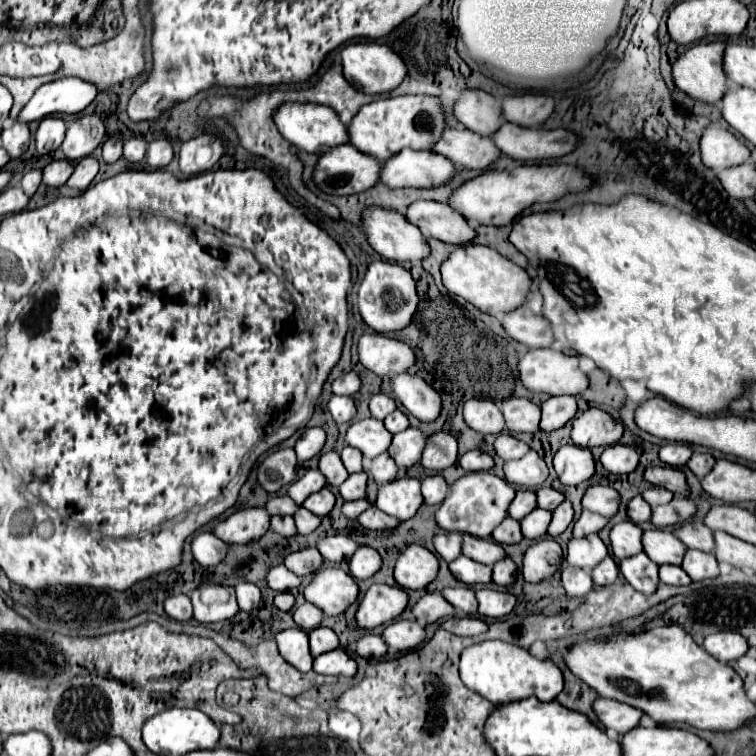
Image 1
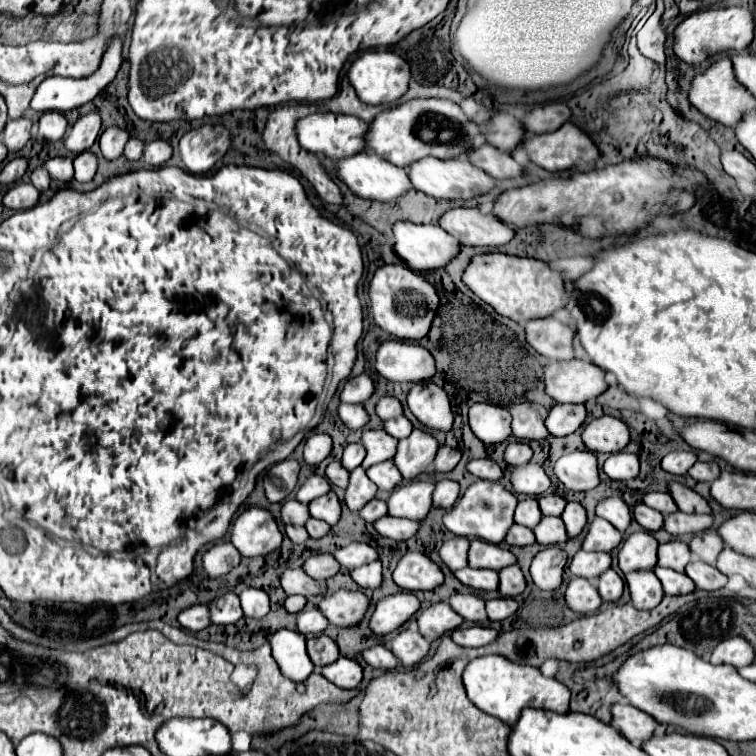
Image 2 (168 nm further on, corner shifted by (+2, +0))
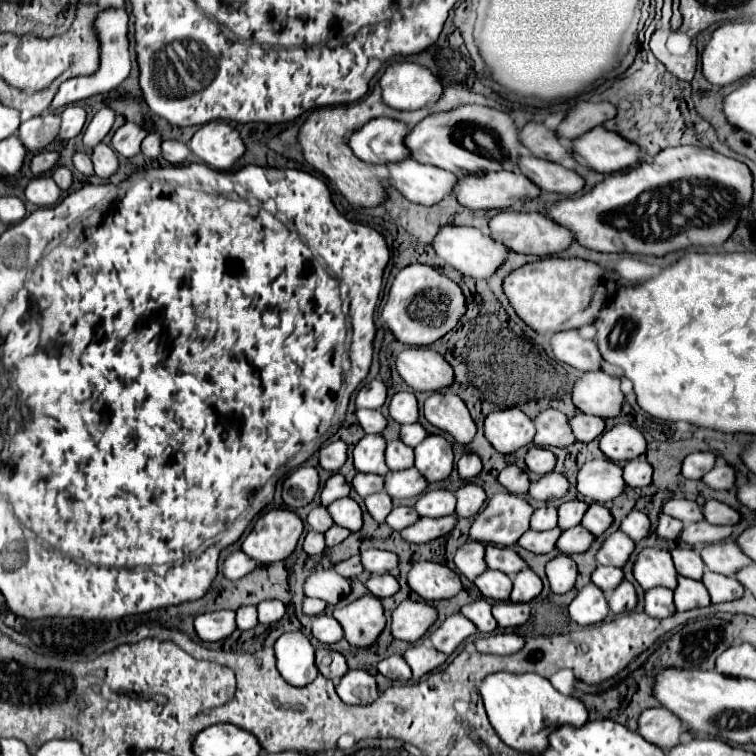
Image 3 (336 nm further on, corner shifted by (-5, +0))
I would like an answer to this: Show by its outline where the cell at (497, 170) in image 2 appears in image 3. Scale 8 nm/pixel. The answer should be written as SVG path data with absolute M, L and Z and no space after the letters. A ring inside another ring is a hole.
M531 155L519 157L519 171L525 177L529 177L539 189L545 189L545 191L573 195L583 189L583 179L575 171Z

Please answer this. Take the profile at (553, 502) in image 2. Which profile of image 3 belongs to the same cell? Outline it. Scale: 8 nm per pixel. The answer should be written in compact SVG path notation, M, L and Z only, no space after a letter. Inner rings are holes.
M573 499L573 501L565 501L559 505L559 527L561 529L569 529L569 527L575 527L581 523L585 511L587 511L587 503L585 501L579 501L579 499Z

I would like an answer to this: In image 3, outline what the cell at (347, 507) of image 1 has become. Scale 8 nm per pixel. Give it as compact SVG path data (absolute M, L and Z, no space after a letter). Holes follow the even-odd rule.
M399 505L399 507L393 507L393 511L389 513L389 517L385 519L385 523L395 529L395 531L401 531L405 529L407 525L415 523L419 519L417 511L413 507L405 507L405 505Z

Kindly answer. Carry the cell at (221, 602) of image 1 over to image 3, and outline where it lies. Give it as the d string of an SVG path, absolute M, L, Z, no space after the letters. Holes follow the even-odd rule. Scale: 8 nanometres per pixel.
M243 605L243 607L239 607L237 611L237 627L239 629L253 629L259 621L257 621L257 609L255 607L251 607L251 605Z

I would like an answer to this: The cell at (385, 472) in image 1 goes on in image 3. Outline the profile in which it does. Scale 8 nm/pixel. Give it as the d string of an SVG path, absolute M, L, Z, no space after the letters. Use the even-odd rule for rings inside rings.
M409 467L405 471L387 471L383 477L385 477L385 491L393 499L417 497L427 487L427 481L415 467Z

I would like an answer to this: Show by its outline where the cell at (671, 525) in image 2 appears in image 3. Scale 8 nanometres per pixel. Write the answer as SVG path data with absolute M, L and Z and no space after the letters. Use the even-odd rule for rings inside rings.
M697 521L689 527L685 527L679 535L681 541L685 541L687 545L709 545L709 543L717 543L723 541L727 537L731 537L733 527L723 527L723 525L711 525L707 521Z

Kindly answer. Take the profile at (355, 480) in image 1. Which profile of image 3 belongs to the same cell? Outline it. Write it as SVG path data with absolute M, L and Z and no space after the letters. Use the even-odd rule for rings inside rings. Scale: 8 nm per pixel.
M381 491L381 493L373 493L373 495L365 497L365 507L375 521L383 523L385 517L389 515L389 511L393 509L393 501L385 491Z

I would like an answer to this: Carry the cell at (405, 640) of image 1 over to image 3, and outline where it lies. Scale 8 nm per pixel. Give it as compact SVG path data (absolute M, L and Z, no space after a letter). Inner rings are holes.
M415 643L403 653L403 659L407 661L407 665L413 671L413 681L417 681L423 675L435 671L439 665L443 665L447 661L447 655L433 649L427 643Z

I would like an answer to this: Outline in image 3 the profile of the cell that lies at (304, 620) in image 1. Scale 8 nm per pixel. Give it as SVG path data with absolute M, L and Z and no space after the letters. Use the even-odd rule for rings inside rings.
M317 615L313 619L313 625L311 625L311 631L313 631L313 637L319 639L321 643L325 645L331 645L331 643L337 643L341 637L343 637L343 629L341 625L331 617L331 615Z

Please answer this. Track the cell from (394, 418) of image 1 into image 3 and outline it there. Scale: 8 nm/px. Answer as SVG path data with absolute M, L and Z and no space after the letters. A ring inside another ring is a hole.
M409 423L409 425L401 425L401 441L409 447L419 445L425 439L427 431L421 427L421 423Z

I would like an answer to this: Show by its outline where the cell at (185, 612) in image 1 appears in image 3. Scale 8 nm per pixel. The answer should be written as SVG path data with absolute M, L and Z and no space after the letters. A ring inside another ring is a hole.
M213 611L195 617L195 631L201 641L221 641L235 631L235 613L233 611Z

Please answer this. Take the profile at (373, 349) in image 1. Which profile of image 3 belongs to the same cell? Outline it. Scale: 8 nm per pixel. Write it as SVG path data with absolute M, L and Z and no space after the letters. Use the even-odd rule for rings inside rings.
M409 347L397 355L397 373L415 391L439 391L453 381L451 365L429 347Z

